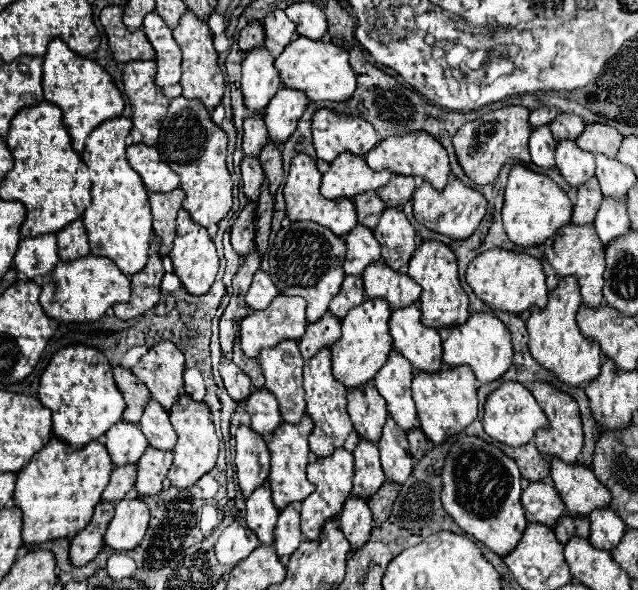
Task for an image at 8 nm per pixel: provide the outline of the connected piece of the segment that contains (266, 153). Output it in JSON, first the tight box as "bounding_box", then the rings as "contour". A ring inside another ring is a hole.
{"bounding_box":[259,142,283,196],"contour":[[[267,142],[267,146],[259,154],[259,162],[261,162],[261,168],[265,172],[265,178],[269,180],[269,192],[271,192],[271,196],[275,196],[275,192],[277,192],[281,180],[283,180],[281,150],[275,144]]]}

